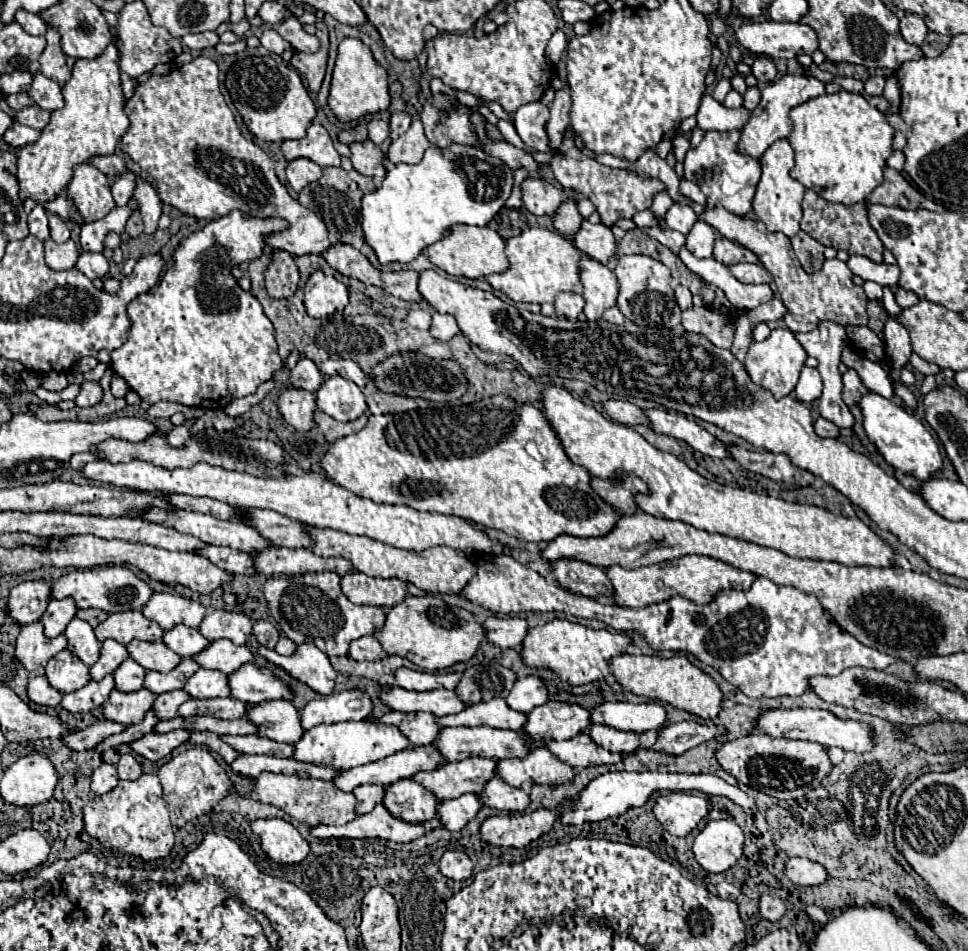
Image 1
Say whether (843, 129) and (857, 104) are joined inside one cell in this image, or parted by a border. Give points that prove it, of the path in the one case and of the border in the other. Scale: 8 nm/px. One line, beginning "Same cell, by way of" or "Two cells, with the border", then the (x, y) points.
Same cell, by way of (847, 122)

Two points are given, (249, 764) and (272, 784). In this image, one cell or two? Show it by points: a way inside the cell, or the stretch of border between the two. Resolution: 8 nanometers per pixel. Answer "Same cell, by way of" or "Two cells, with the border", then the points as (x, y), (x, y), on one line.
Two cells, with the border (254, 781), (255, 779), (258, 779), (262, 774), (265, 774), (266, 772), (283, 775), (299, 775), (299, 777), (312, 777), (313, 779), (332, 781)

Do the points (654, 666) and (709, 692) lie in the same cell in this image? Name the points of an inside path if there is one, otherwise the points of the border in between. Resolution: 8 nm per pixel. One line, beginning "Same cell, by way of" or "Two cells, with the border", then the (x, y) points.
Same cell, by way of (677, 686)

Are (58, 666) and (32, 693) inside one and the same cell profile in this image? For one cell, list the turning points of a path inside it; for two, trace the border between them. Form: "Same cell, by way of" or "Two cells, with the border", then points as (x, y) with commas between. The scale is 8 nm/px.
Two cells, with the border (42, 672), (44, 676), (47, 678), (47, 681), (49, 681), (49, 685), (53, 687), (54, 690), (59, 691), (59, 693), (62, 693), (63, 695)

